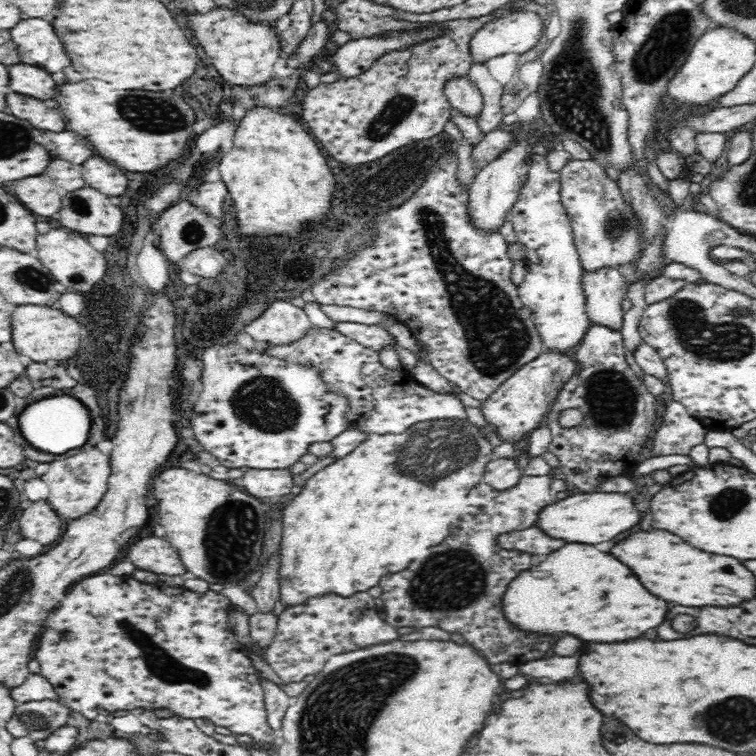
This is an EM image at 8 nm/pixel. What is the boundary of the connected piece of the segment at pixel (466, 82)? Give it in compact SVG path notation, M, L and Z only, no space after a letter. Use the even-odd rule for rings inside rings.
M452 75L445 80L443 92L451 108L477 118L483 107L483 96L478 86L470 80L470 75Z

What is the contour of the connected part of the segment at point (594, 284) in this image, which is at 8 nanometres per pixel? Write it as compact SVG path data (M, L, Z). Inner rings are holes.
M600 267L582 271L582 288L586 297L585 306L590 320L620 329L622 326L621 303L627 297L625 284L618 267Z

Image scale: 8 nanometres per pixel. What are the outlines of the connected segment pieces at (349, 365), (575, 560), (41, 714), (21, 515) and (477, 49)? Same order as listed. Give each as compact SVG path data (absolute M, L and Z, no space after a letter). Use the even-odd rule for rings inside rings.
M312 325L296 340L282 344L258 344L254 347L266 356L286 360L308 368L315 368L320 380L330 394L346 400L347 428L355 428L364 434L404 433L405 430L430 419L466 419L464 399L456 393L436 391L416 381L410 370L388 369L377 350L366 347L349 336Z
M566 544L558 548L558 552L545 555L538 560L534 568L520 571L511 580L501 598L501 610L505 619L525 634L538 636L560 636L560 634L576 634L586 642L624 642L640 636L648 628L658 626L664 620L668 610L664 600L650 596L644 586L634 578L634 574L620 564L610 554L604 554L588 544Z
M55 700L18 701L6 728L13 738L44 740L57 728L71 722L69 714L70 711Z
M46 499L30 501L17 515L21 534L44 544L54 542L62 534L62 518L52 510Z
M529 7L525 10L519 10L520 13L514 13L507 17L500 17L488 24L485 24L480 30L477 30L469 40L469 53L472 60L478 64L485 64L486 61L494 56L502 54L524 54L533 46L536 46L538 39L545 31L547 15L544 11Z

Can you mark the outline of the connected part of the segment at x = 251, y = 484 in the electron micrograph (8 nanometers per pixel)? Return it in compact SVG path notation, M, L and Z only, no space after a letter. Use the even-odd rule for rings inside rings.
M248 468L241 475L243 490L258 499L274 500L290 494L290 489L294 486L291 475L288 469Z

